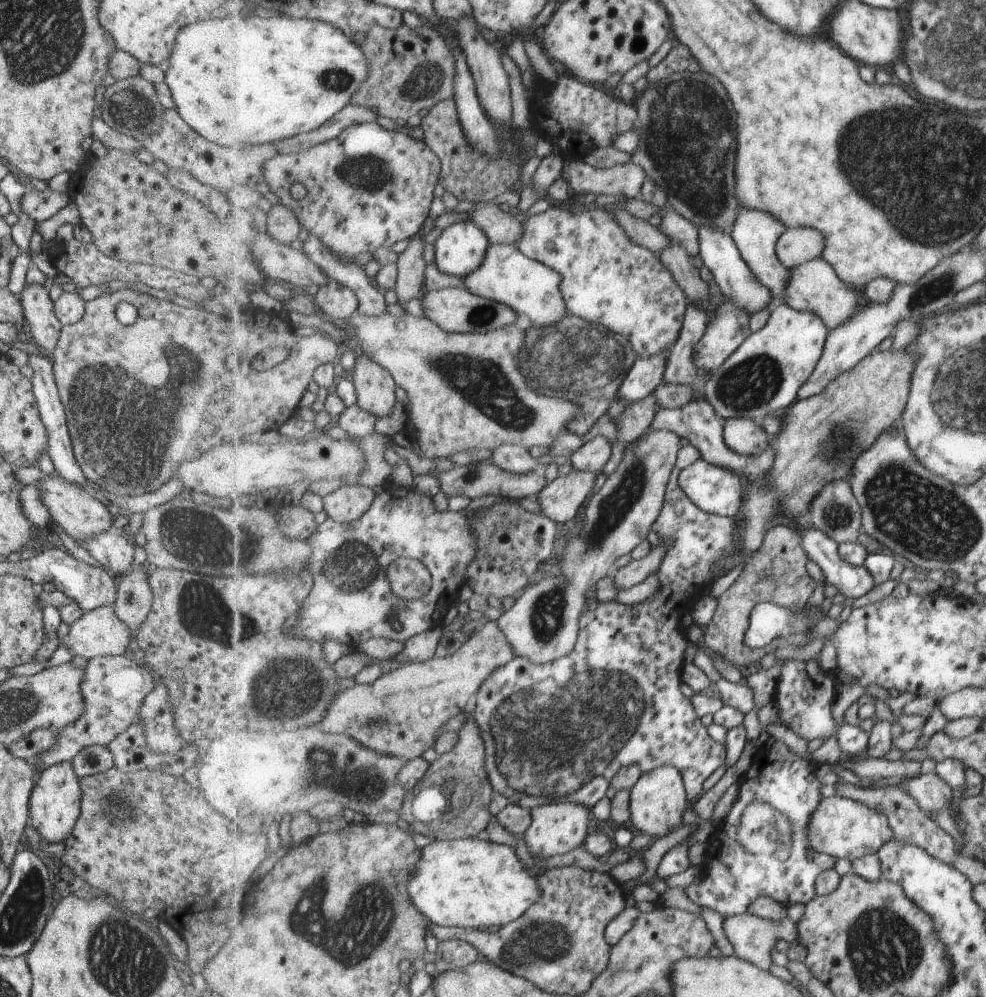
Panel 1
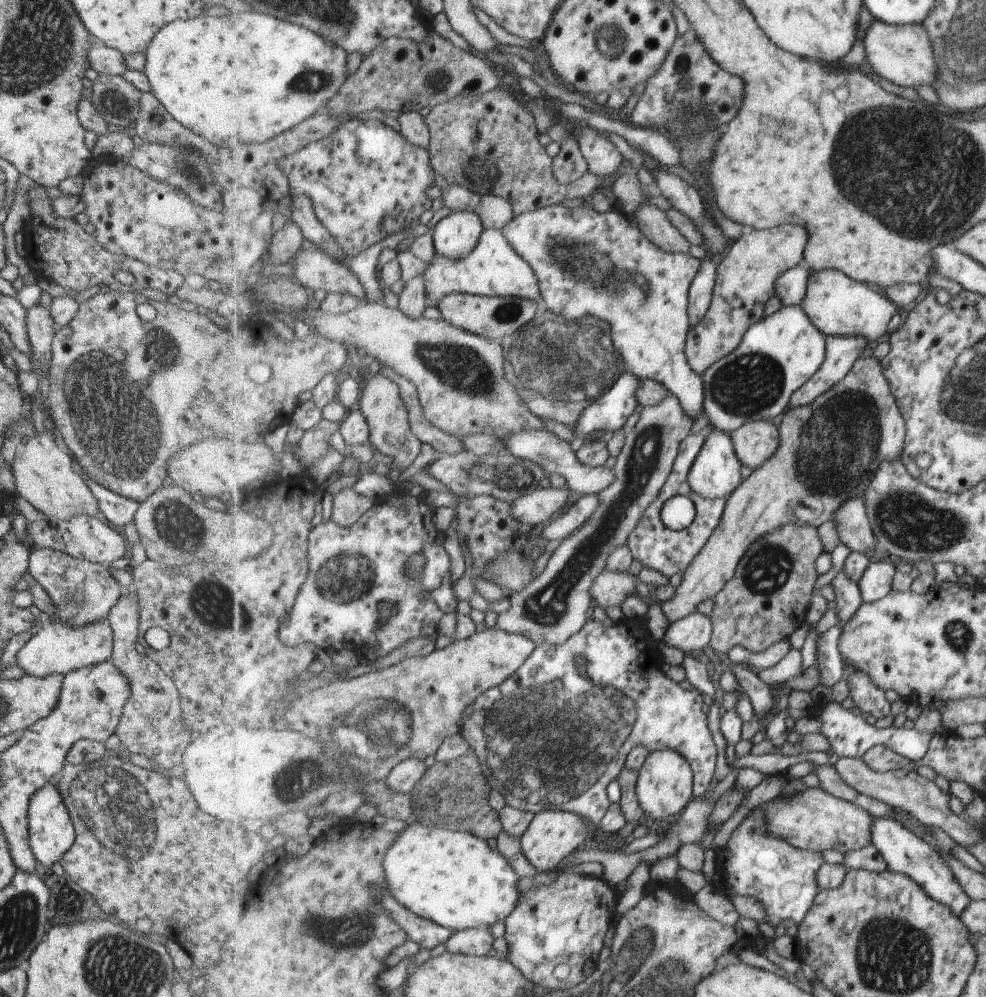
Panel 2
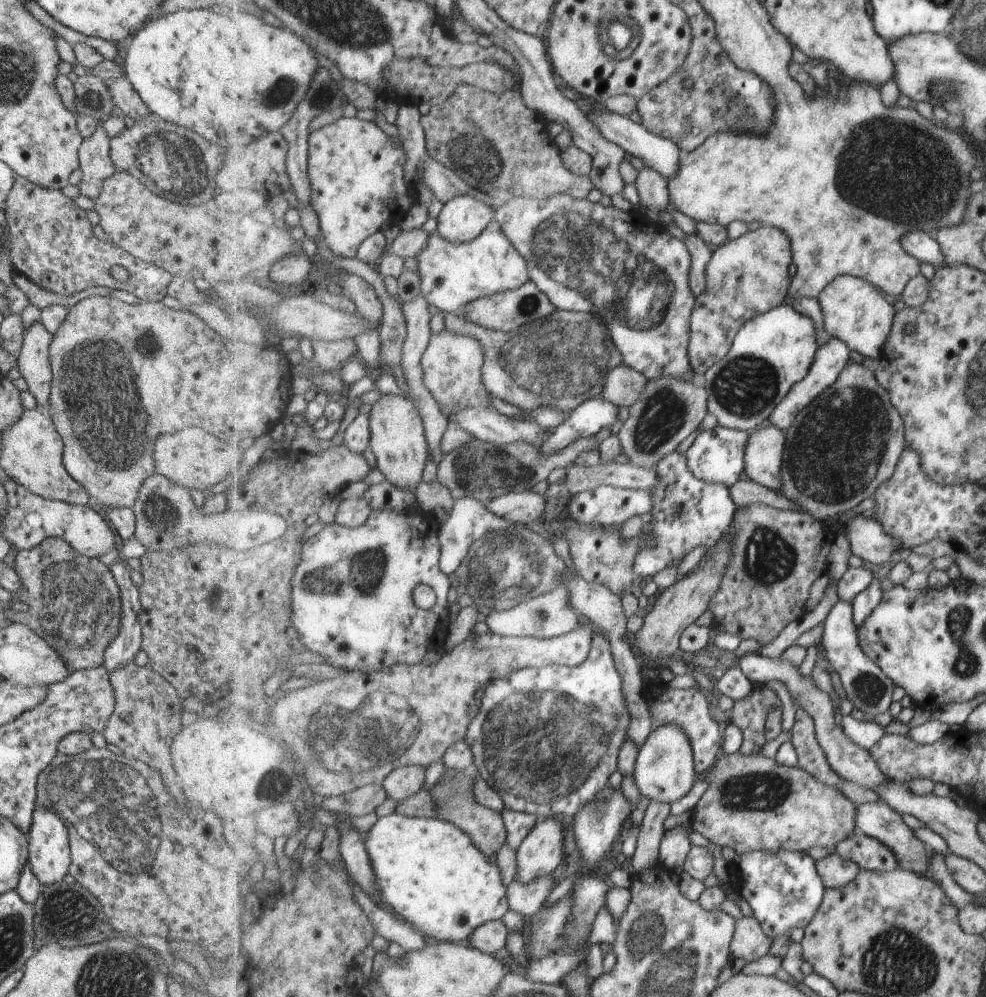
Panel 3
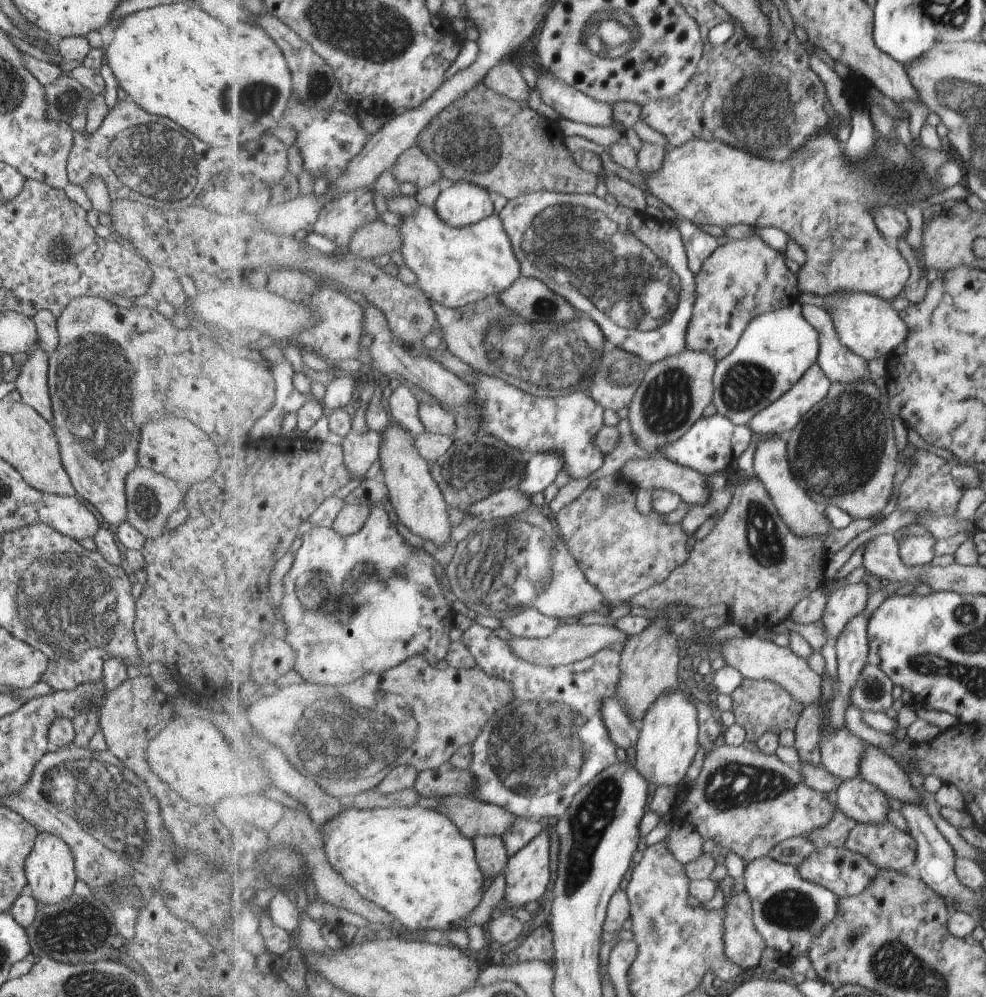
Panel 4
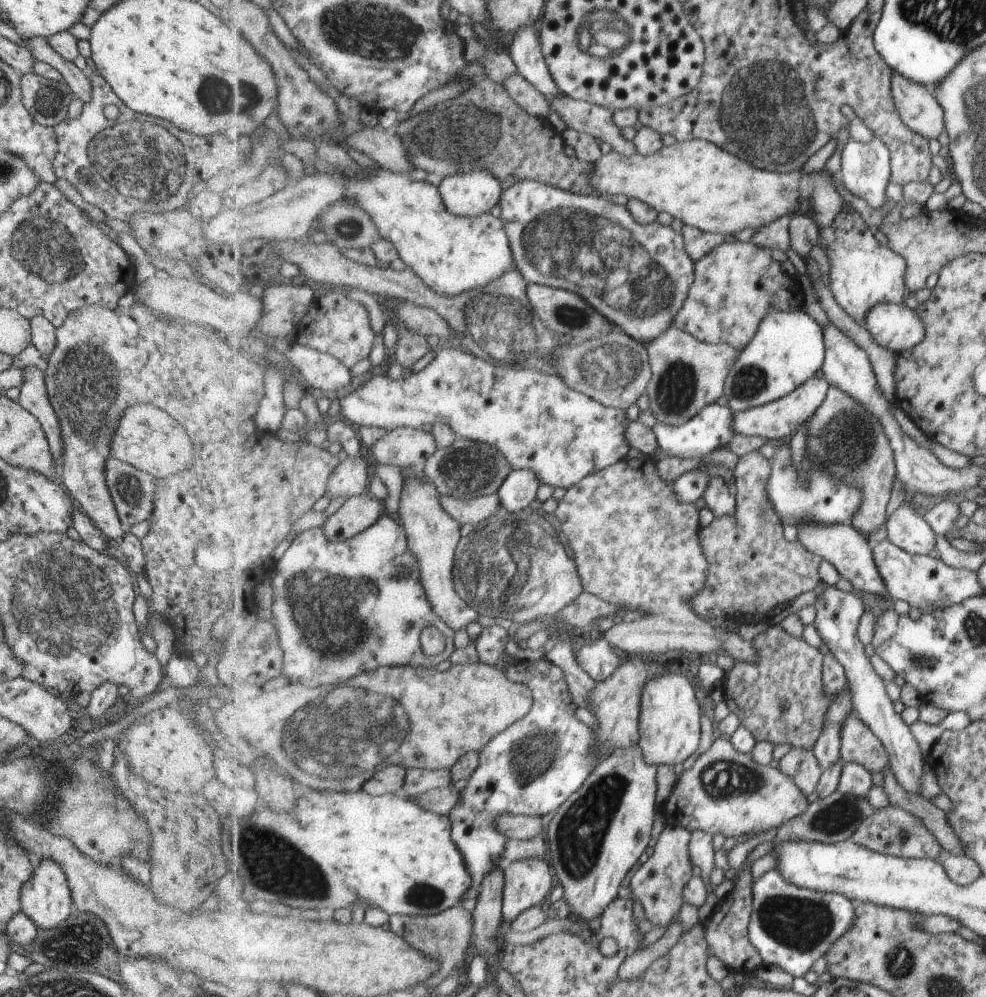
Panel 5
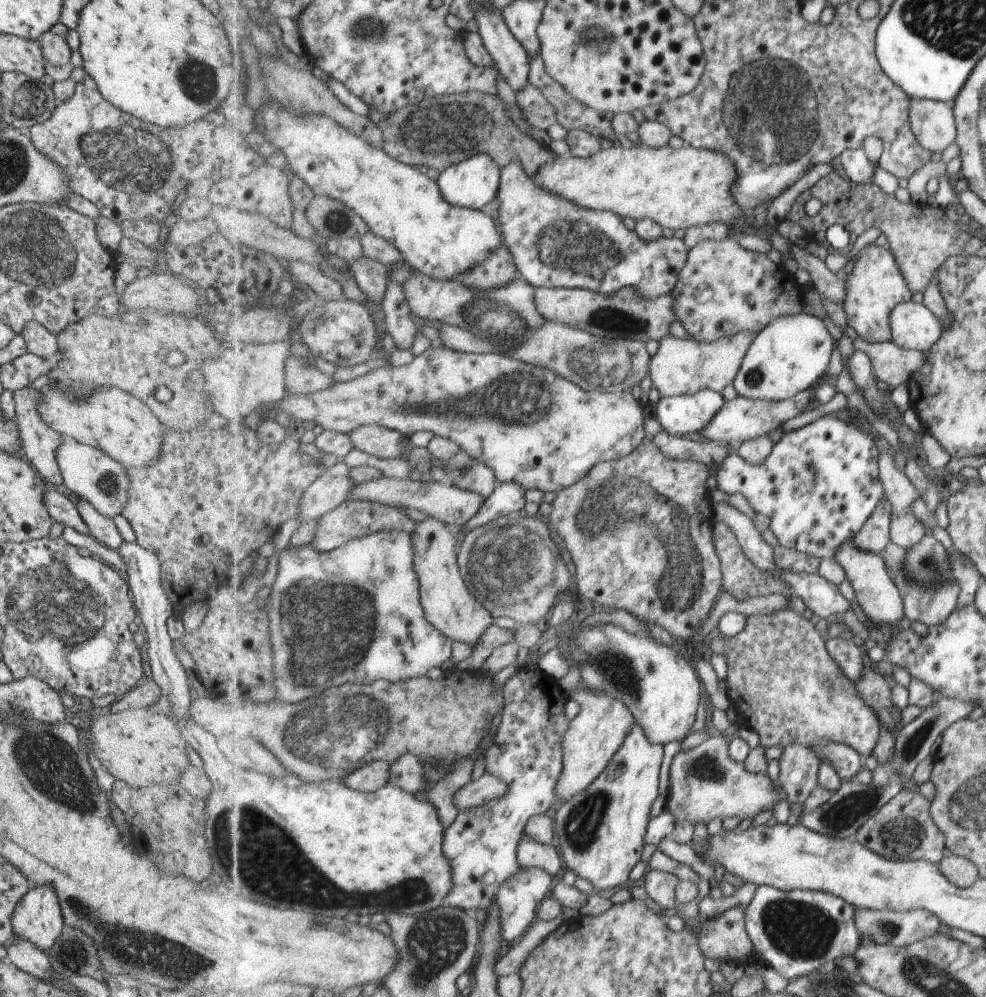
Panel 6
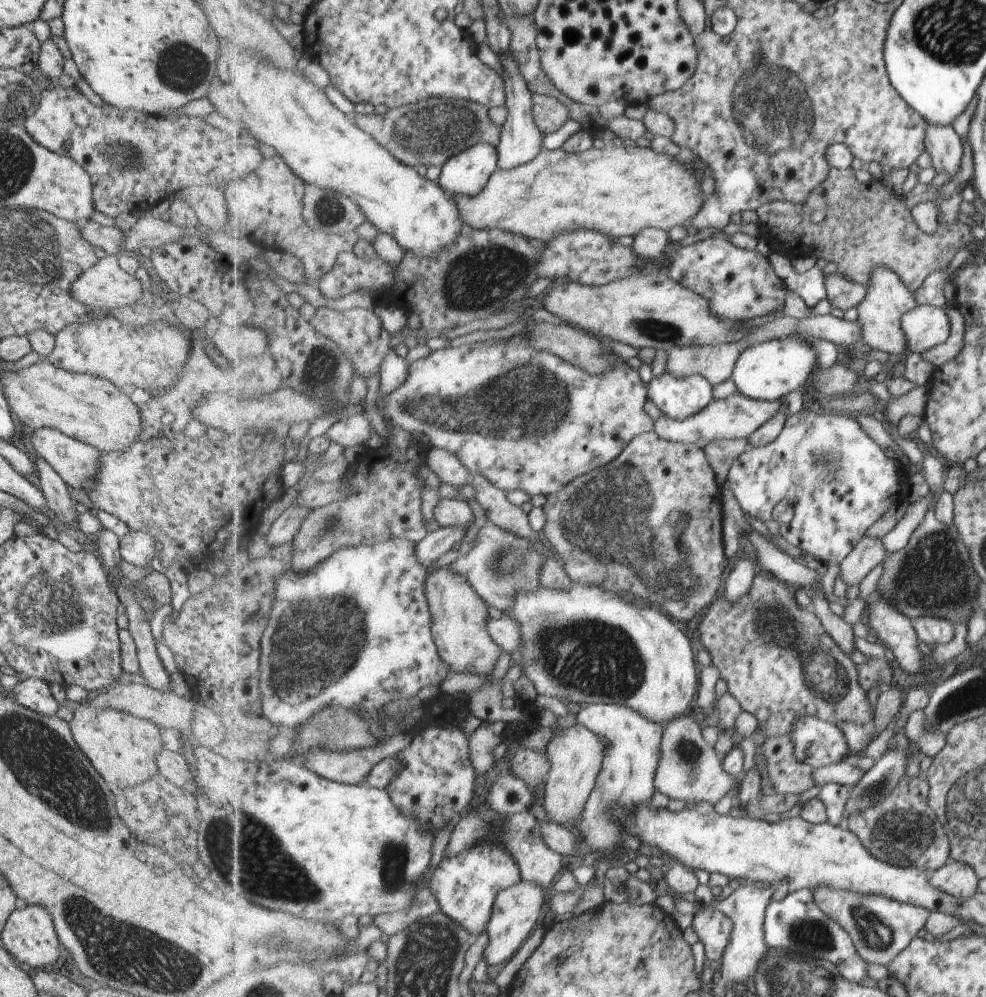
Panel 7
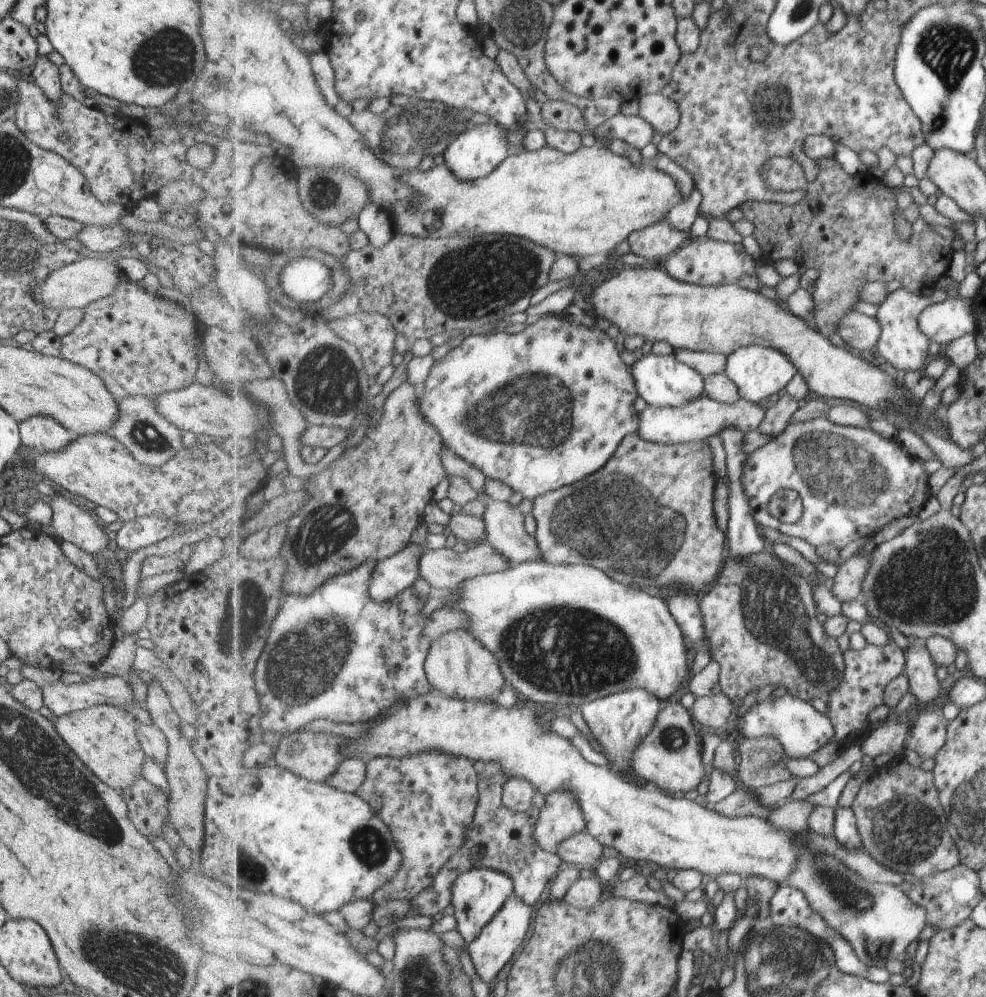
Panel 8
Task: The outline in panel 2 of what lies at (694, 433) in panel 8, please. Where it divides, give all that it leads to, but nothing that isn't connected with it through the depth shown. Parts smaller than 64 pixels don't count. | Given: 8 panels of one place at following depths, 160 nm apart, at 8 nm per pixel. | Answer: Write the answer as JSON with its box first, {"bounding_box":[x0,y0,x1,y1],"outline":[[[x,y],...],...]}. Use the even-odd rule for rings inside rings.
{"bounding_box":[790,336,872,407],"outline":[[[828,336],[827,359],[823,362],[822,369],[793,394],[790,407],[811,405],[819,396],[842,382],[853,369],[855,362],[872,347],[865,336]]]}

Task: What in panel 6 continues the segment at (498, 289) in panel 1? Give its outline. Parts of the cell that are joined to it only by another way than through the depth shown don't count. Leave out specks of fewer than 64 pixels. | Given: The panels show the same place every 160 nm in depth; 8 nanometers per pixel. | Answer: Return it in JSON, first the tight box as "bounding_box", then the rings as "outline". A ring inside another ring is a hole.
{"bounding_box":[247,101,504,281],"outline":[[[273,101],[268,105],[257,102],[253,112],[247,113],[247,119],[267,150],[283,152],[288,166],[313,190],[315,196],[329,195],[358,212],[373,233],[386,238],[402,252],[403,260],[413,269],[437,281],[453,281],[483,265],[504,242],[496,220],[487,213],[447,202],[438,181],[431,180],[418,167],[404,164],[386,149],[374,147],[332,118],[315,116],[300,119],[297,114],[289,114],[281,103]]]}

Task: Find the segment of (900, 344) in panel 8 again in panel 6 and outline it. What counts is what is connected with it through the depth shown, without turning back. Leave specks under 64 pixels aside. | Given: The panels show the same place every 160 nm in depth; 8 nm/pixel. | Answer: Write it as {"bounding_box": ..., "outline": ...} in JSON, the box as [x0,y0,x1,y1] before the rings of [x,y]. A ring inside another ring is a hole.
{"bounding_box":[841,243,911,342],"outline":[[[871,243],[863,247],[856,255],[856,263],[850,273],[845,275],[847,296],[841,304],[847,324],[853,328],[857,336],[869,342],[885,342],[892,340],[890,316],[900,302],[911,300],[910,287],[903,278],[894,252]]]}

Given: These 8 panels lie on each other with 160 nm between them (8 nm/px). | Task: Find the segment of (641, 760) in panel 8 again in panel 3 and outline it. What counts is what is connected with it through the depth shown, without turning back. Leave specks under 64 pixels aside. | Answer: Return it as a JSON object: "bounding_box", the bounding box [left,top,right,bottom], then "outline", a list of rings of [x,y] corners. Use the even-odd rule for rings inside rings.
{"bounding_box":[691,752,858,963],"outline":[[[760,752],[748,756],[741,756],[739,753],[732,755],[724,754],[714,768],[705,774],[704,779],[708,784],[708,788],[697,802],[697,805],[691,810],[692,829],[699,832],[713,844],[720,847],[730,847],[739,855],[755,851],[805,851],[809,850],[809,848],[815,848],[815,846],[822,846],[829,851],[834,851],[837,845],[853,837],[857,832],[856,817],[858,816],[858,804],[847,798],[847,795],[841,789],[819,782],[819,779],[816,779],[812,774],[809,774],[803,769],[781,766],[775,758],[765,758]],[[755,916],[742,917],[736,920],[736,931],[731,943],[732,956],[743,958],[747,963],[758,961],[771,952],[773,938],[761,926]]]}

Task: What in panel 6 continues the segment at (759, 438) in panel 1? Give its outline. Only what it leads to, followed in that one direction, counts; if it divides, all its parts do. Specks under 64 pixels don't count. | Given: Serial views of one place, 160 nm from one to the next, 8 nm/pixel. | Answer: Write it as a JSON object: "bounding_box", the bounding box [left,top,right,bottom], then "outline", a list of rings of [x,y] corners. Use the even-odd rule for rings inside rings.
{"bounding_box":[836,539,903,626],"outline":[[[853,539],[841,545],[836,552],[836,558],[846,572],[846,578],[853,586],[856,600],[867,618],[878,625],[889,624],[898,626],[903,618],[902,598],[895,586],[895,581],[889,576],[885,568],[885,560],[882,554],[859,548]]]}

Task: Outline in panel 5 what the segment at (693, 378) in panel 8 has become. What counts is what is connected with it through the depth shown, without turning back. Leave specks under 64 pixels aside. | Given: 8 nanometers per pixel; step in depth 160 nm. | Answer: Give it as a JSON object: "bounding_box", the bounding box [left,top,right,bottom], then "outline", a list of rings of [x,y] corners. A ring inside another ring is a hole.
{"bounding_box":[654,404,735,459],"outline":[[[709,404],[705,406],[701,412],[697,412],[697,416],[693,416],[689,422],[685,424],[675,424],[669,426],[667,422],[656,422],[654,428],[655,435],[659,440],[661,450],[665,450],[665,454],[679,458],[703,458],[706,459],[709,454],[713,454],[719,448],[727,449],[727,446],[733,436],[735,436],[735,428],[733,428],[733,411],[730,407],[723,404]]]}

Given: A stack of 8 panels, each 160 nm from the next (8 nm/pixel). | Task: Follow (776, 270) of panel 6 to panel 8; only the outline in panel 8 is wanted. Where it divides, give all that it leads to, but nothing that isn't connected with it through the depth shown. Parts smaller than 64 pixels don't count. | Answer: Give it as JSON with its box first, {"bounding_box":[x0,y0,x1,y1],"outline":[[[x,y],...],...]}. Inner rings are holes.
{"bounding_box":[661,236,761,290],"outline":[[[709,236],[688,240],[682,248],[673,252],[661,263],[662,268],[675,279],[702,286],[735,284],[748,290],[761,290],[761,280],[757,276],[757,261],[745,250],[741,242],[737,244],[713,240]]]}

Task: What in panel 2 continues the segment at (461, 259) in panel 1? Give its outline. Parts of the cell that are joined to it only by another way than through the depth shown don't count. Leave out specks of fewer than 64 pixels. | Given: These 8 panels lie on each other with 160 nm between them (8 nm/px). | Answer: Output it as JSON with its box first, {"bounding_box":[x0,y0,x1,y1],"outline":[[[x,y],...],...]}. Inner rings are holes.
{"bounding_box":[433,211,484,259],"outline":[[[454,211],[433,229],[436,254],[451,259],[467,258],[484,233],[482,218],[471,211]]]}

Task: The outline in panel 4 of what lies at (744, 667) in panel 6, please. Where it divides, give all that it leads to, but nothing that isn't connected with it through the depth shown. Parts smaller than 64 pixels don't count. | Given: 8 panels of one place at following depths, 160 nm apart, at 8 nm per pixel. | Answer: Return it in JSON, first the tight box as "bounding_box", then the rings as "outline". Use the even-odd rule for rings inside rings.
{"bounding_box":[731,679,924,807],"outline":[[[745,679],[732,697],[734,705],[731,711],[735,716],[735,722],[745,728],[749,742],[757,743],[769,731],[777,734],[783,730],[793,731],[804,708],[783,685],[773,681]],[[868,746],[868,751],[866,752],[866,755],[863,757],[862,763],[861,763],[861,778],[866,779],[870,783],[873,783],[880,791],[883,791],[889,798],[895,800],[898,800],[902,805],[919,805],[924,807],[921,803],[921,796],[919,795],[919,792],[909,783],[909,778],[907,777],[907,774],[905,771],[901,770],[898,767],[898,764],[896,763],[896,760],[889,756],[888,754],[885,754],[879,747],[874,746]]]}

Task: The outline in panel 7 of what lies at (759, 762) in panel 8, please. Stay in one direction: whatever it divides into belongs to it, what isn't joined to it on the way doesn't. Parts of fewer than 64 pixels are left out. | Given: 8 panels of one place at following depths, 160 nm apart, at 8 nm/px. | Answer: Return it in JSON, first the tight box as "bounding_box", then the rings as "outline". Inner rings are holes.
{"bounding_box":[761,735,816,795],"outline":[[[789,735],[763,739],[761,752],[767,777],[778,795],[803,794],[816,786],[813,768],[799,763],[795,744]]]}

